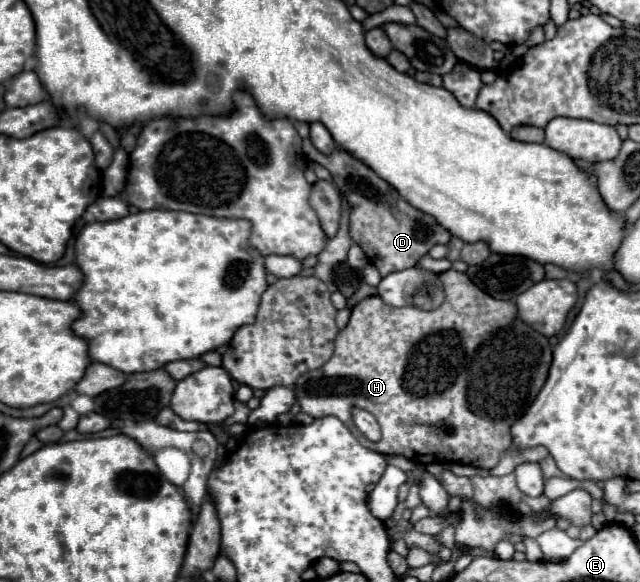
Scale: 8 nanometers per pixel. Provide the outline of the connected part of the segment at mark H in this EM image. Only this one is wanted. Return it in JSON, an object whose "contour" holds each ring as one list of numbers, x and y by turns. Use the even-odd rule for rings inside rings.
{"contour":[[447,270,441,274,441,284,445,284,445,300,431,312,417,306,389,308,377,296,361,300,353,308,349,324,337,334,337,348,331,360,319,370,301,376,295,384,295,396,301,410,309,416,337,416,363,446,385,456,405,456,417,464,455,462,489,470,499,464,501,454,509,448,511,424,523,416,545,384,551,366,551,346,543,334,517,318,517,308,511,300,487,296,467,274],[489,346,491,360,477,358,479,348],[353,408,363,408,375,416,381,426,379,442,371,442,359,432,351,416]]}

